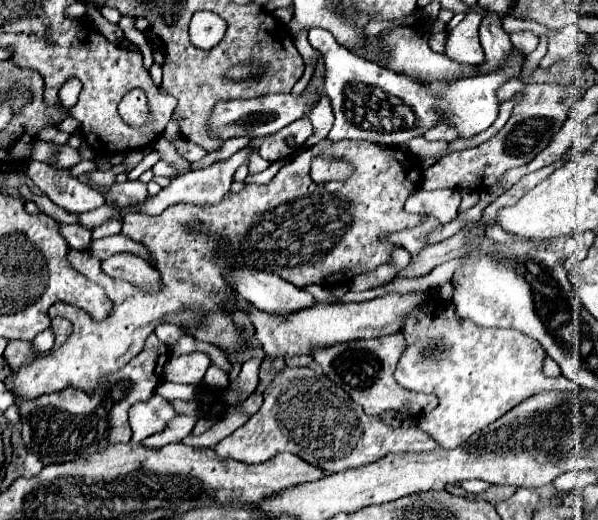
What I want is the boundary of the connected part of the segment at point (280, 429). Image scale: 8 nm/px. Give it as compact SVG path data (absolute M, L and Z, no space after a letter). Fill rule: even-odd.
M285 368L267 386L263 398L265 398L265 402L263 402L261 410L255 416L251 416L249 424L243 424L233 434L229 434L221 444L213 446L213 450L221 458L233 458L233 460L247 462L247 464L259 464L279 452L291 452L291 454L301 456L305 462L323 468L327 474L335 474L335 472L343 472L349 468L367 466L387 454L431 452L437 448L435 440L431 440L431 436L427 436L427 432L417 428L417 424L389 428L377 416L365 414L363 408L359 404L355 404L347 396L347 392L343 392L343 388L333 384L327 376L315 374L311 368Z

